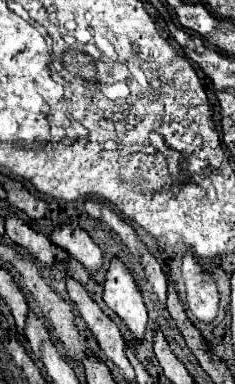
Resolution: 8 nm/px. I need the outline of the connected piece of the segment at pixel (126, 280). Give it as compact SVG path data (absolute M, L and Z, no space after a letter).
M119 258L111 260L109 270L105 274L103 300L113 312L123 318L135 338L143 338L147 326L147 310L143 304L143 296L131 272Z

